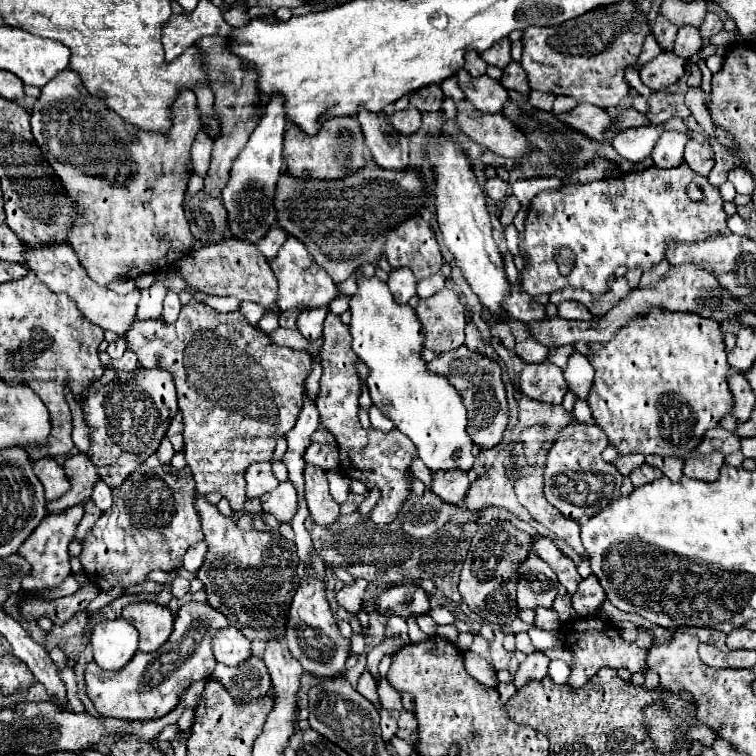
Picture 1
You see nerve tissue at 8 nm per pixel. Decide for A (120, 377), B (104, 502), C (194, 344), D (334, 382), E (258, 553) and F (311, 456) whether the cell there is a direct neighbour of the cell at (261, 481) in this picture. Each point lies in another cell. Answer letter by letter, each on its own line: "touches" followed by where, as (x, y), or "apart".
A: apart
B: apart
C: touches (244, 473)
D: apart
E: apart
F: apart

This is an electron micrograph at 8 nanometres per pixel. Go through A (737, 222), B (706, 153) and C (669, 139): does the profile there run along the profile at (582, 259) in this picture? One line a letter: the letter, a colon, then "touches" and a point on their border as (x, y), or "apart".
A: touches (726, 223)
B: touches (694, 170)
C: touches (667, 168)

